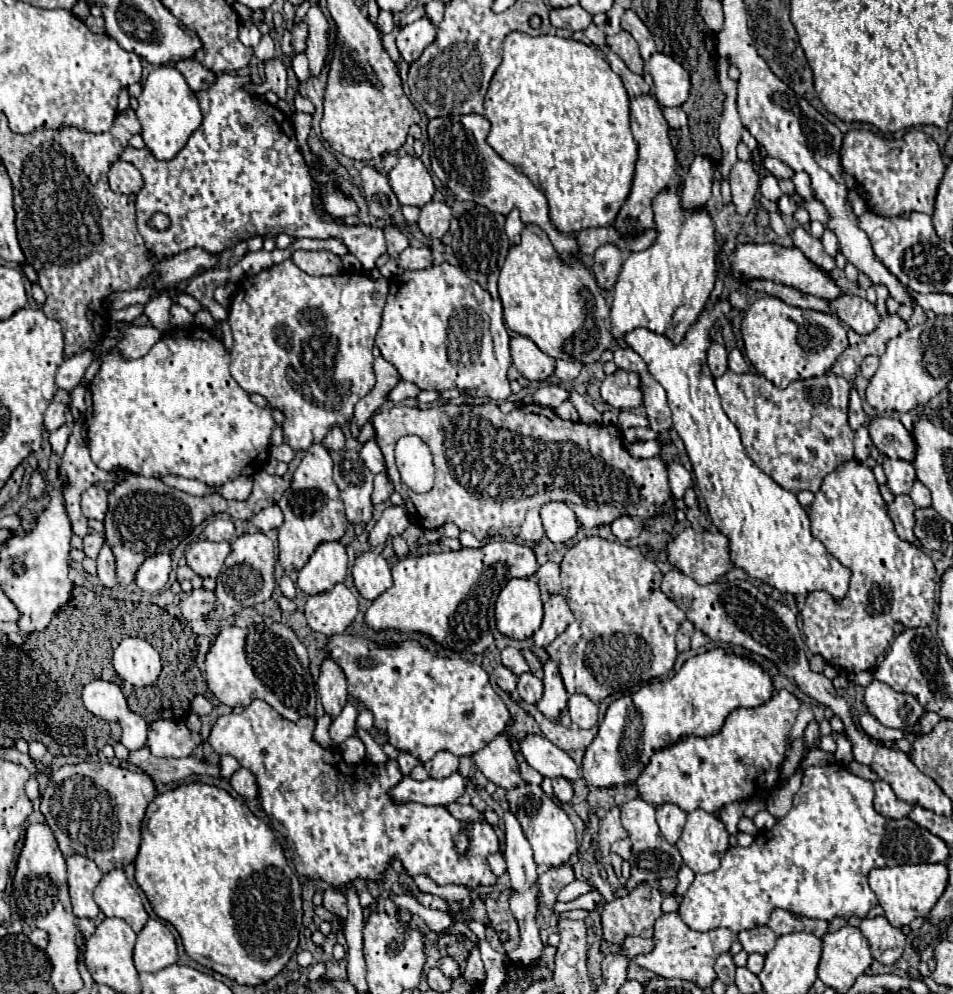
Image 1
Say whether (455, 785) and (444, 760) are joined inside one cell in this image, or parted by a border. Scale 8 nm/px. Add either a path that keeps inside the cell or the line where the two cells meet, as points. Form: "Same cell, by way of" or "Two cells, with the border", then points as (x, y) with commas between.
Two cells, with the border (429, 778), (433, 778), (434, 780), (445, 779), (445, 777), (450, 777), (451, 775), (453, 775), (453, 773), (456, 773), (458, 770)

